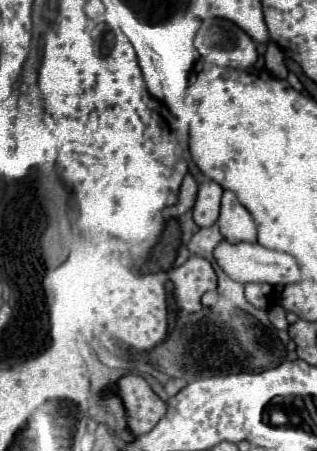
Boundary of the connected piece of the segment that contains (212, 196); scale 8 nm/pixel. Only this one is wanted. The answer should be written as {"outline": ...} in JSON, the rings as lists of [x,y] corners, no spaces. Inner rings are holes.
{"outline":[[[204,181],[198,187],[196,203],[192,209],[192,217],[198,227],[210,227],[216,223],[220,215],[220,199],[222,199],[222,187],[216,181]]]}

